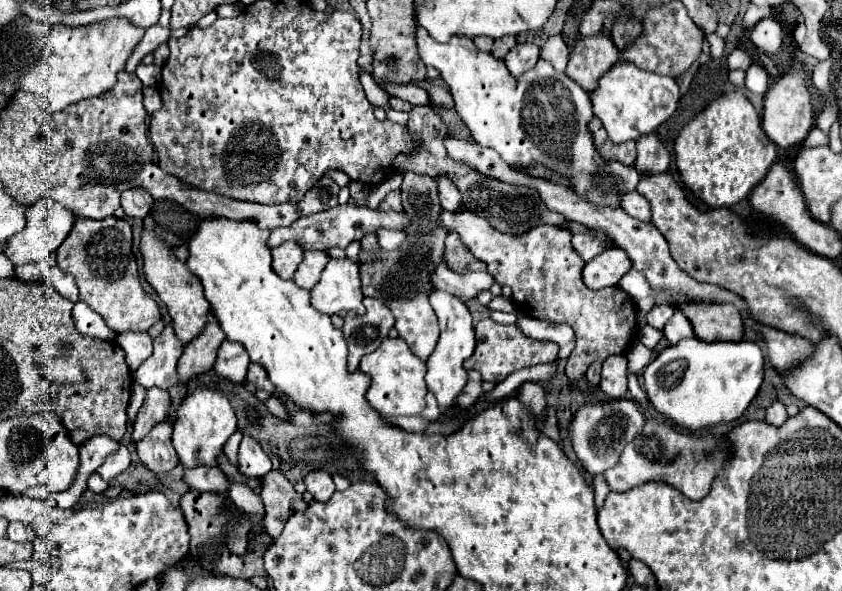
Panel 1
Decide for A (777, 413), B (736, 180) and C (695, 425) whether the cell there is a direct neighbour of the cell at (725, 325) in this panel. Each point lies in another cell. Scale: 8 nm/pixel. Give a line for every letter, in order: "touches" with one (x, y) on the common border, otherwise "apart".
A: apart
B: apart
C: touches (719, 340)

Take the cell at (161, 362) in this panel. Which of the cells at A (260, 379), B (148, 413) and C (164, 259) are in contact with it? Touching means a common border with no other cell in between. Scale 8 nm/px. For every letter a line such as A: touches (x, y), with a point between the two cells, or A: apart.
A: apart
B: touches (157, 387)
C: touches (176, 335)

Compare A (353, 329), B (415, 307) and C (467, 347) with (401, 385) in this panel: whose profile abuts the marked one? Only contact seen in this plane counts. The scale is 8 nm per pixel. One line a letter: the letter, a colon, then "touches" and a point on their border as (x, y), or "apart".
A: touches (371, 352)
B: touches (410, 349)
C: touches (425, 376)

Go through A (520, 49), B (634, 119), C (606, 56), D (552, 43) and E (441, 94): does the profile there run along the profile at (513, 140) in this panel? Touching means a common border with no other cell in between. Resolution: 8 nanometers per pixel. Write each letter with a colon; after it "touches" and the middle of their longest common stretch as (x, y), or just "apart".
A: touches (522, 73)
B: touches (591, 104)
C: touches (576, 82)
D: touches (552, 65)
E: touches (451, 95)

